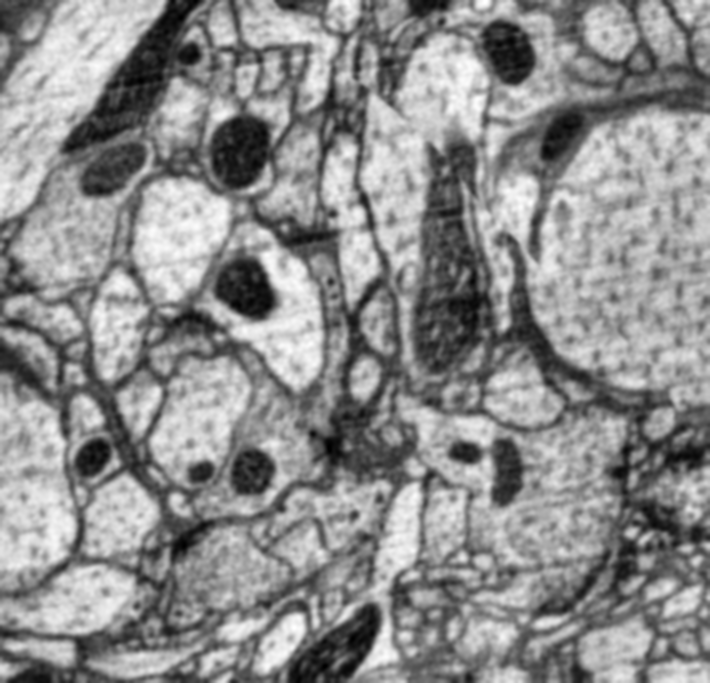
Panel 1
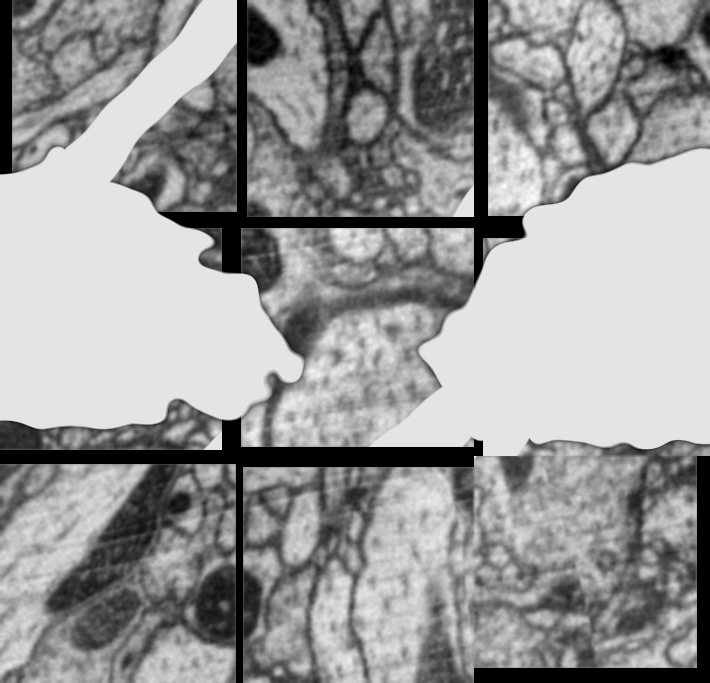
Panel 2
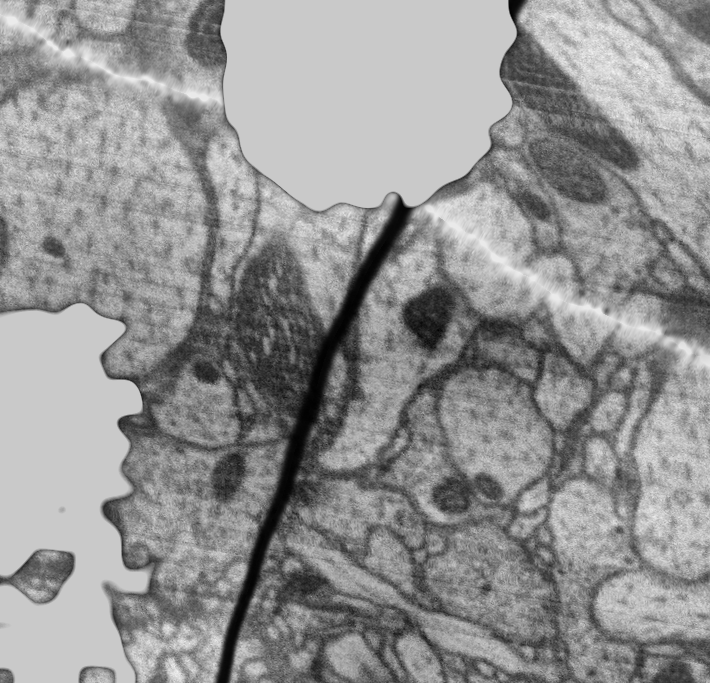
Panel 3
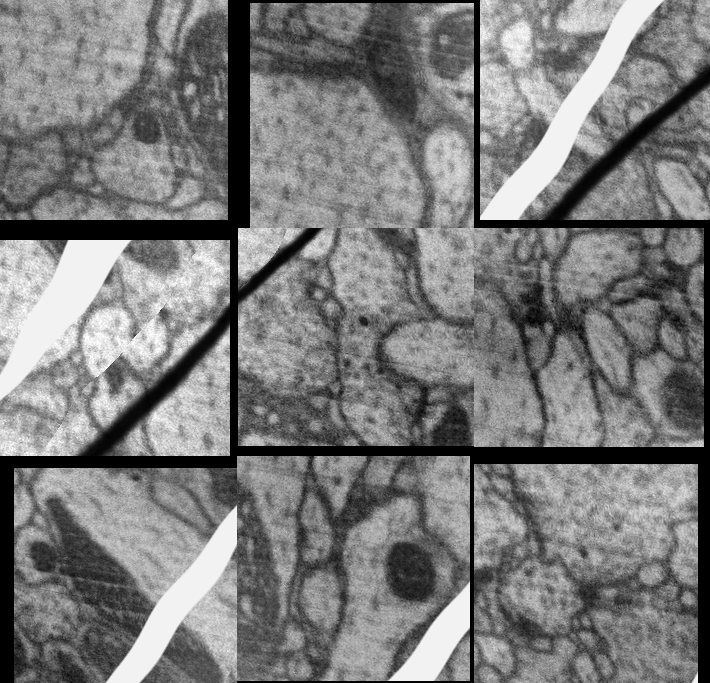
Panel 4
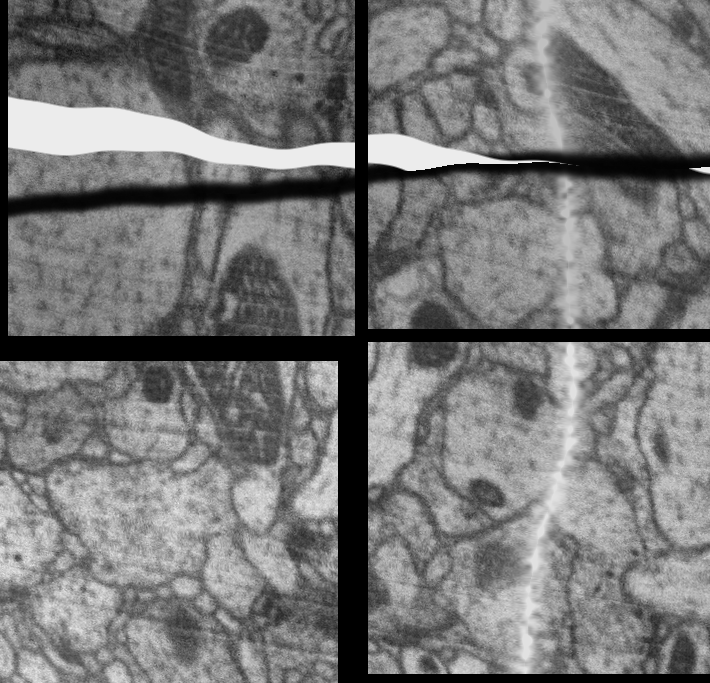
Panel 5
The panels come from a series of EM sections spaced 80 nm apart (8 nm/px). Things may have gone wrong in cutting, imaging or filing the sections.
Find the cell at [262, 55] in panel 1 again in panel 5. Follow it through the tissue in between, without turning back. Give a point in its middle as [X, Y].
[451, 98]

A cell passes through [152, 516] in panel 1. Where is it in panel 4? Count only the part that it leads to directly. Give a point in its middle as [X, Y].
[372, 289]

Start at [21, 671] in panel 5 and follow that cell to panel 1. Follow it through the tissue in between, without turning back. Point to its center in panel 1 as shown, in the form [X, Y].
[686, 602]

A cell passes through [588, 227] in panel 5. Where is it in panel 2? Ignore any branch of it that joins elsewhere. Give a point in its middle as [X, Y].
[594, 55]

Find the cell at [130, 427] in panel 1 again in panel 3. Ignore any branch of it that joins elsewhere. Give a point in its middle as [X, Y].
[564, 393]

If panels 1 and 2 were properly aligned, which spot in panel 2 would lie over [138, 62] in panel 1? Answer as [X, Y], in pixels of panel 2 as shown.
[133, 513]

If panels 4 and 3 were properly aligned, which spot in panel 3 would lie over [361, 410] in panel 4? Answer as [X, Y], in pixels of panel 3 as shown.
[584, 662]

